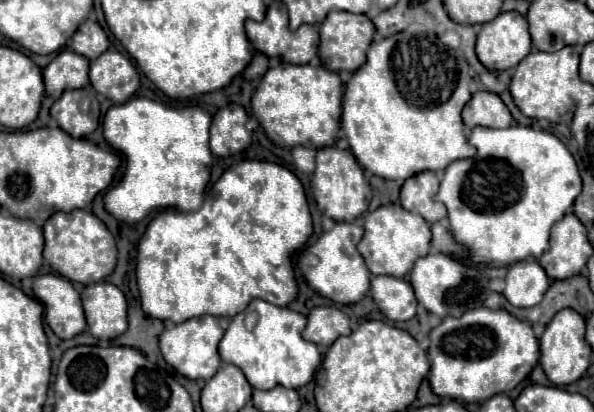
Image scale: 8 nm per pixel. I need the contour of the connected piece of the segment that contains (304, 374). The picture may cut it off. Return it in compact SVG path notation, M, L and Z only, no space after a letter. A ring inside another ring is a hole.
M256 298L248 304L244 312L232 318L228 330L224 332L224 338L220 340L218 354L222 362L236 364L244 372L244 376L248 376L248 382L254 388L268 390L280 384L284 388L296 390L306 386L314 378L314 372L322 360L318 346L312 342L306 342L300 336L304 328L306 328L306 318L302 314ZM250 312L258 314L258 320L254 326L246 324L246 316Z

